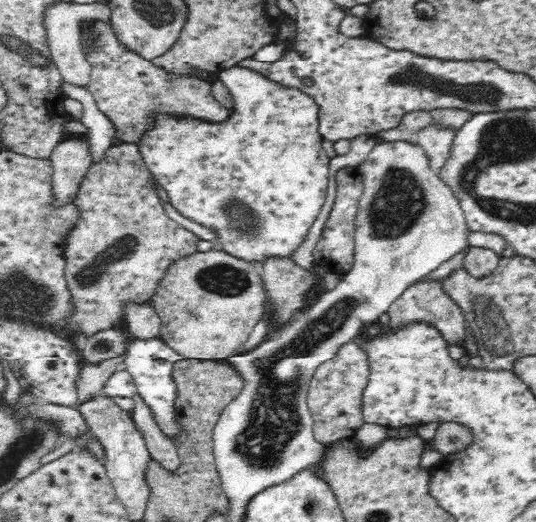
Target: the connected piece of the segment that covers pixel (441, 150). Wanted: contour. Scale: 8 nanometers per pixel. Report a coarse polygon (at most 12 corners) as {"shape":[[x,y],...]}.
{"shape":[[432,126],[414,134],[434,172],[444,168],[456,130]]}

